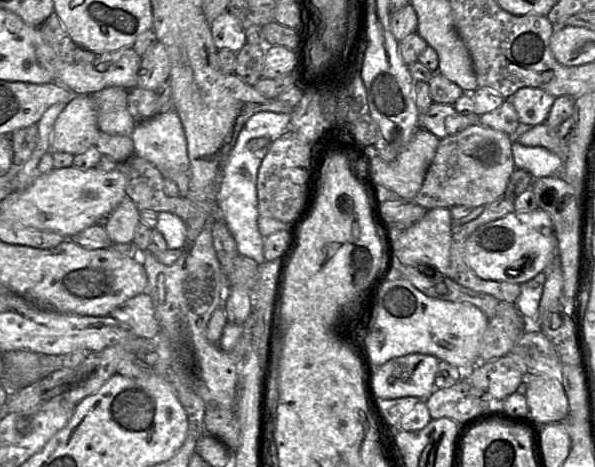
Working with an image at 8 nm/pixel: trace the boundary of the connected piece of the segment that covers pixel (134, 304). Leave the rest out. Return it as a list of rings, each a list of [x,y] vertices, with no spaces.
[[[141,293],[118,305],[109,315],[127,324],[136,337],[155,339],[160,333],[160,324],[149,295]]]

